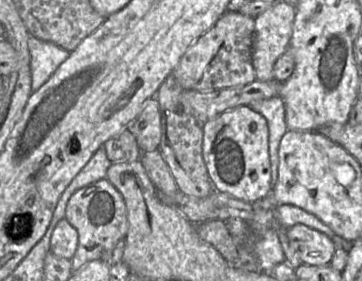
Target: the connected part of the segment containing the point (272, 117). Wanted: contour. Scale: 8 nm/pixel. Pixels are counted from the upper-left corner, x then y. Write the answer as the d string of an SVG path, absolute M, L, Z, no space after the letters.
M279 95L268 99L256 100L250 105L251 109L261 114L268 126L268 151L271 167L271 187L277 182L277 169L279 164L278 148L283 135L288 130L285 123L285 107Z

